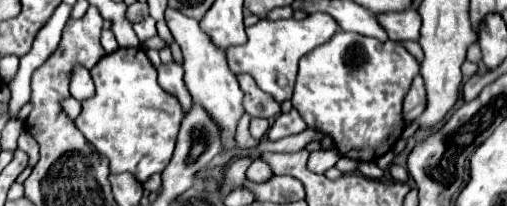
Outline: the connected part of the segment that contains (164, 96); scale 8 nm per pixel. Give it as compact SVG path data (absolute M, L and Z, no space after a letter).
M119 47L103 55L91 69L91 77L95 95L81 101L81 113L75 119L77 129L109 159L113 175L133 173L139 183L145 183L153 173L163 171L171 159L175 133L185 115L177 97L161 89L155 67L139 47Z

